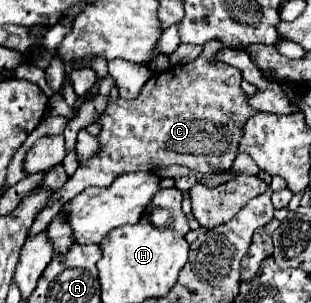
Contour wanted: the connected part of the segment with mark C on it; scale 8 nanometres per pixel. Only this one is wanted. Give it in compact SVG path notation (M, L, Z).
M210 39L194 61L174 69L174 73L154 73L138 97L110 99L104 113L96 119L102 125L97 136L102 147L100 155L82 163L66 185L50 195L46 207L50 209L54 203L64 205L90 185L106 187L128 171L168 165L186 165L200 173L230 169L242 127L256 111L246 103L246 93L240 89L240 69L214 59L222 49L218 39Z

